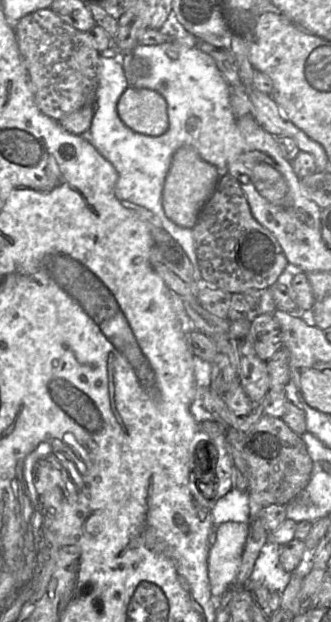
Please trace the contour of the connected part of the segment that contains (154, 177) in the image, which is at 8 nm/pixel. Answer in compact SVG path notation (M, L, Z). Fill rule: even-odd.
M175 22L172 39L159 45L138 44L130 53L135 57L147 59L151 66L149 76L130 87L155 90L164 97L169 118L168 130L160 136L147 136L132 131L121 121L116 106L129 84L120 58L100 56L95 112L87 138L118 173L116 197L121 202L129 202L154 213L163 229L188 255L194 280L203 283L193 229L180 227L166 216L162 195L173 154L181 146L194 147L205 161L218 169L220 176L228 174L229 164L243 151L244 139L231 106L231 86L218 69L215 60L199 47L199 41Z

